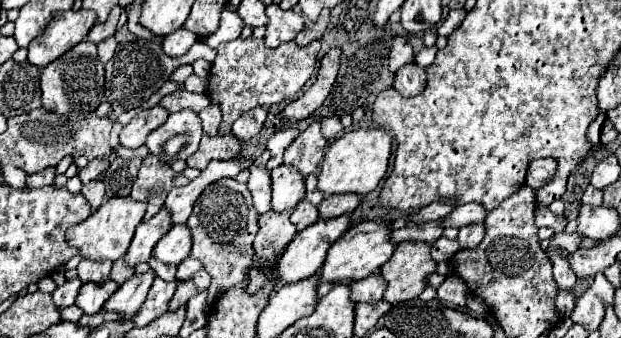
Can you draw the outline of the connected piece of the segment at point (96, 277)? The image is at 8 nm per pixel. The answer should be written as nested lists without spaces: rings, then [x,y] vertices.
[[[81,259],[81,263],[77,265],[77,273],[79,279],[83,283],[103,283],[109,281],[109,273],[111,273],[111,261],[91,261],[91,259]]]

